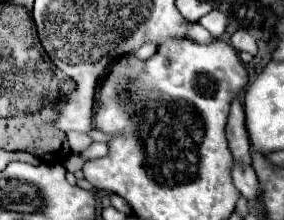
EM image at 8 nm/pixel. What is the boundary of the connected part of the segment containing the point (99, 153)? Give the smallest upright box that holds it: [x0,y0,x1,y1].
[81,142,109,160]

